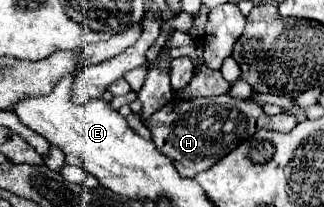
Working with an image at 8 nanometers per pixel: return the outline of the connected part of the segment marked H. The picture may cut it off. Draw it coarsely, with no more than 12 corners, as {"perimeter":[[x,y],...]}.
{"perimeter":[[230,95],[174,99],[146,127],[182,177],[254,131],[292,131]]}

